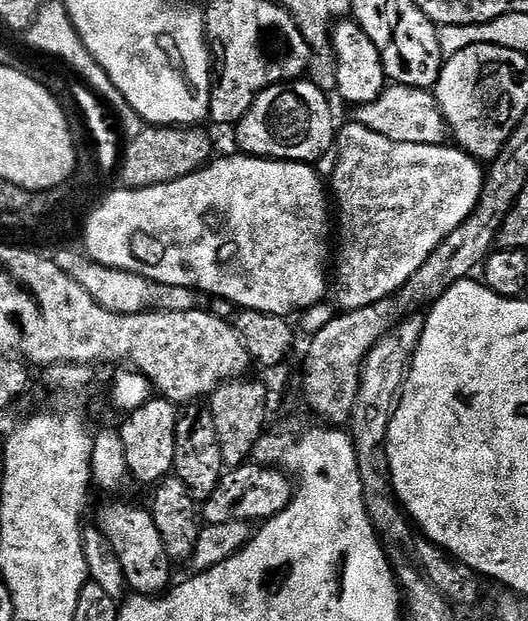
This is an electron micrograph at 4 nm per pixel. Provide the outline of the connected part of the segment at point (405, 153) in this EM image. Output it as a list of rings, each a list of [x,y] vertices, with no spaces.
[[[350,120],[350,125],[345,125],[336,130],[335,133],[335,154],[337,153],[337,162],[333,165],[333,189],[331,185],[331,197],[335,202],[335,237],[341,242],[336,242],[335,256],[331,261],[331,297],[341,311],[351,309],[362,309],[371,303],[381,301],[385,297],[392,297],[404,287],[411,275],[423,267],[429,256],[435,252],[438,247],[465,222],[466,219],[475,211],[475,207],[481,198],[481,187],[483,184],[483,169],[477,159],[470,157],[462,149],[454,147],[452,144],[444,145],[420,145],[419,143],[395,143],[395,139],[387,139],[387,135],[375,135],[367,127],[363,127],[357,120]]]

